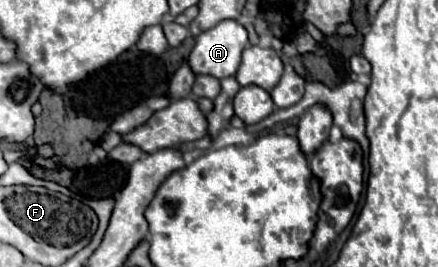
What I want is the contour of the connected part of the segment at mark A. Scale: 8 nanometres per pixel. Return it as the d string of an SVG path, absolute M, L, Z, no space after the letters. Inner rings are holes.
M227 19L197 37L187 65L195 75L225 79L237 73L241 53L247 45L247 31L237 21Z

